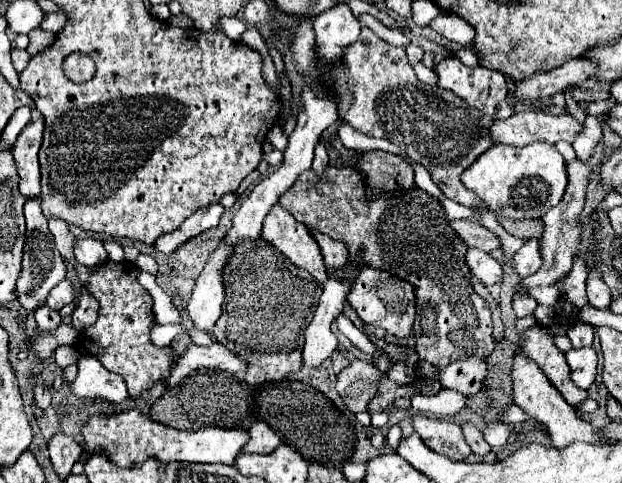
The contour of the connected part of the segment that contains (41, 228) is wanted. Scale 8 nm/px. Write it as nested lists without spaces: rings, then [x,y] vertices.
[[[39,197],[35,199],[29,199],[25,203],[25,219],[27,219],[27,241],[25,241],[25,249],[23,249],[23,273],[17,281],[17,297],[21,301],[21,307],[25,311],[33,311],[35,307],[43,305],[49,291],[65,279],[67,275],[67,267],[65,267],[65,261],[61,257],[61,253],[57,251],[55,247],[55,241],[53,241],[53,235],[49,233],[49,227],[47,227],[47,217],[43,217],[43,211],[41,211],[41,201]]]

